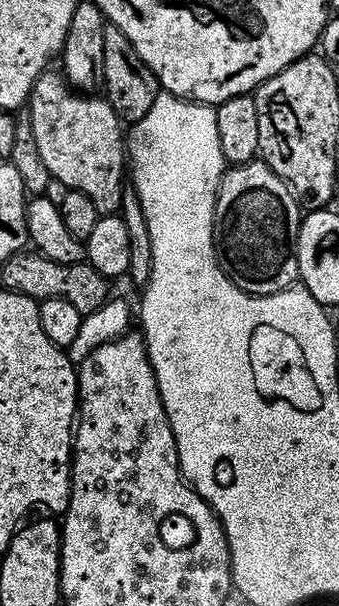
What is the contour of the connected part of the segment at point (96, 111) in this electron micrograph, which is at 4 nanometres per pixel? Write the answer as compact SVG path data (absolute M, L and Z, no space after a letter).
M44 71L36 79L36 83L32 87L28 98L28 110L30 109L30 133L34 136L34 149L38 152L38 157L42 160L42 165L62 184L66 189L75 189L84 195L88 195L88 199L92 199L92 204L96 206L96 211L100 215L114 215L122 208L122 186L128 177L128 149L124 144L124 125L118 120L116 111L110 106L109 101L102 95L83 95L81 92L70 88L65 76L61 72Z

